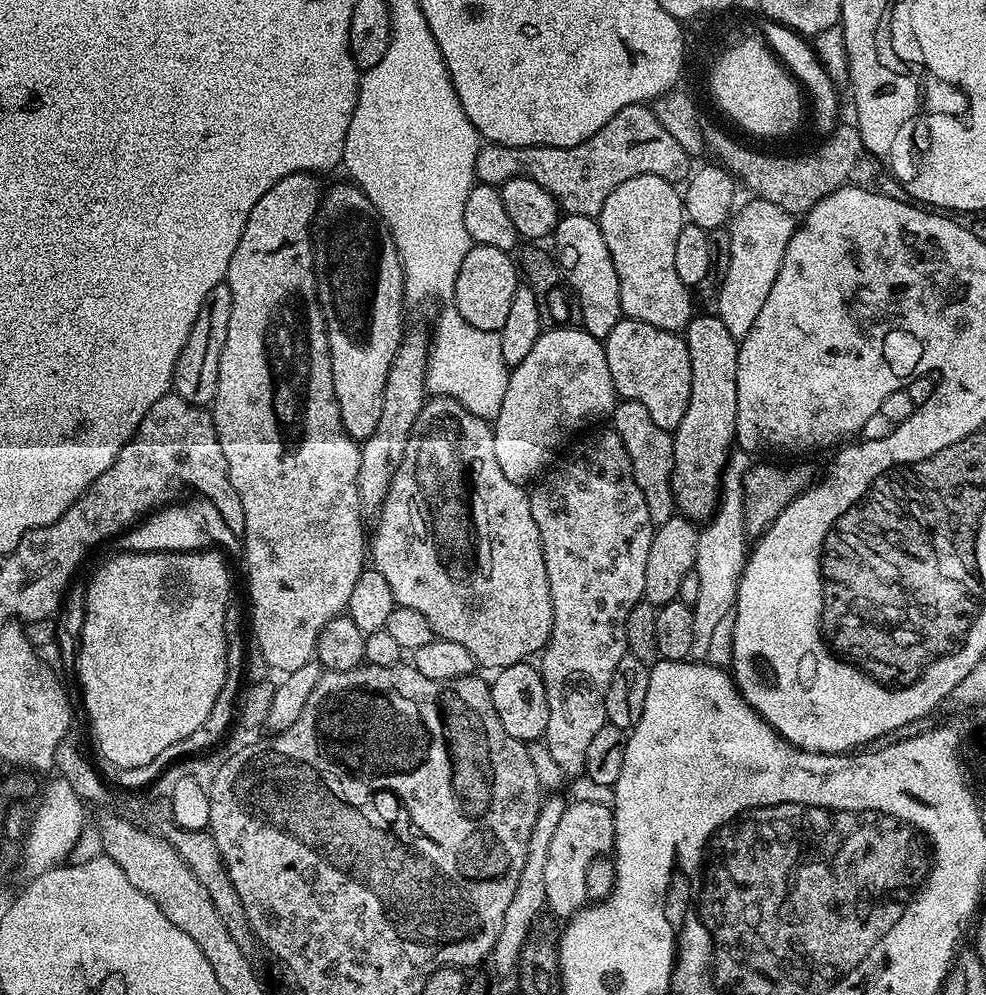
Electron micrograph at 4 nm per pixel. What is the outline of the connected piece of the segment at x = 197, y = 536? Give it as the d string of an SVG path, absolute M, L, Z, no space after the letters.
M174 502L165 505L151 513L145 520L139 521L127 532L121 533L115 539L115 549L119 552L193 552L205 551L212 545L222 544L230 553L236 556L243 553L241 537L230 526L226 525L220 512L213 507L205 511L196 504L180 504Z

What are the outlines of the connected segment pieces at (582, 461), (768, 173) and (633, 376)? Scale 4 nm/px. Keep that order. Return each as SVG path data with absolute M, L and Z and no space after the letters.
M611 430L595 432L588 434L593 434L593 436L585 435L583 437L585 440L560 465L557 463L551 470L545 471L535 481L535 484L537 483L536 489L531 489L528 498L530 514L534 514L534 522L538 526L538 538L542 538L542 558L546 562L546 582L550 582L550 606L552 607L550 638L548 639L548 645L542 649L542 655L538 660L540 676L544 680L546 698L548 699L548 721L542 740L548 745L550 754L554 756L554 761L558 762L566 774L572 774L572 772L574 772L573 774L583 773L586 750L589 748L594 734L598 734L598 730L602 730L602 726L608 719L606 714L606 690L610 690L610 678L614 678L614 670L618 667L618 662L622 662L622 658L628 651L626 640L627 615L630 614L631 608L636 603L644 600L646 558L650 554L650 542L654 531L654 526L650 522L650 510L646 506L646 498L642 498L642 490L638 490L638 482L634 482L630 458L626 454L626 446L622 446L622 438L618 438L618 434Z
M840 122L831 136L827 137L813 152L805 156L767 156L756 148L747 148L736 140L731 140L720 128L709 127L704 133L707 151L713 152L715 159L727 168L741 185L744 184L759 199L782 206L790 215L803 217L815 204L822 202L834 190L845 187L856 168L860 156L865 155L864 143L855 123Z
M622 318L602 342L617 397L642 402L658 426L674 430L690 402L690 354L683 335Z

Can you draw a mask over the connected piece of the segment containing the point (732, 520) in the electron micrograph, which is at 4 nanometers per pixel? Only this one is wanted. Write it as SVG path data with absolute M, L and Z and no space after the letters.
M743 450L733 451L728 458L728 464L724 468L724 479L720 490L720 506L716 513L700 528L698 538L698 558L695 570L699 579L698 600L692 604L694 614L694 646L691 659L696 662L704 662L709 659L708 651L716 640L716 631L725 627L726 621L733 615L736 607L736 595L738 594L738 582L742 578L742 570L748 561L750 551L750 537L746 530L746 518L744 517L744 476L754 463L753 457Z

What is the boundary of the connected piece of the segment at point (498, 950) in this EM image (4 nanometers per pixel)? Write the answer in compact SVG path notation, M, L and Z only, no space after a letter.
M552 794L541 803L538 818L534 822L534 830L530 834L528 861L522 868L522 878L518 878L518 890L514 890L514 898L510 898L510 906L506 906L506 914L502 917L502 931L494 942L494 950L490 957L490 965L500 976L508 976L517 971L522 954L522 946L533 933L534 923L546 908L546 853L550 851L550 842L554 839L554 830L562 819L566 800L560 794Z

